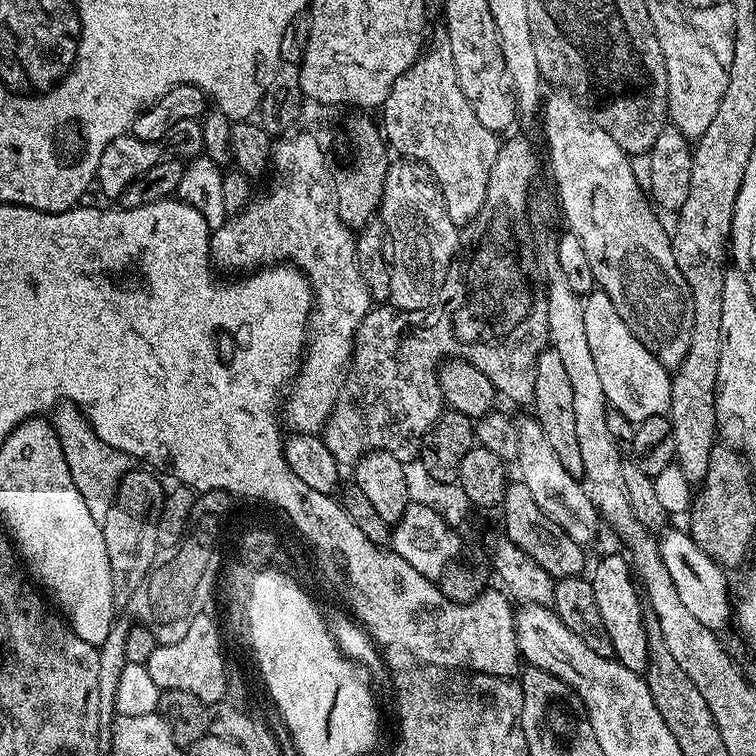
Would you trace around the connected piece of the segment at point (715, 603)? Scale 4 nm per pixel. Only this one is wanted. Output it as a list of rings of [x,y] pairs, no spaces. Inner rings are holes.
[[[665,527],[659,533],[658,543],[662,562],[666,562],[666,570],[670,573],[670,582],[674,582],[674,590],[678,590],[678,598],[686,605],[686,610],[702,622],[712,632],[719,633],[734,616],[734,596],[728,593],[729,573],[715,564],[697,544],[692,541],[683,527]]]

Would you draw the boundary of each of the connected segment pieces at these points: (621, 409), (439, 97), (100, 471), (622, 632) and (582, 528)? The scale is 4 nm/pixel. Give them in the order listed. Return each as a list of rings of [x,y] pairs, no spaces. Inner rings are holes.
[[[593,290],[583,297],[586,322],[586,338],[590,345],[590,354],[594,358],[594,370],[602,381],[602,394],[606,394],[610,407],[618,414],[626,414],[633,424],[641,424],[646,418],[665,415],[672,406],[672,377],[669,369],[660,365],[658,358],[634,338],[634,334],[618,318],[614,302],[605,292]]]
[[[440,28],[433,38],[431,35],[426,51],[417,56],[416,61],[396,79],[382,105],[382,112],[382,131],[389,149],[401,157],[420,160],[431,170],[440,185],[450,220],[456,227],[463,228],[471,222],[485,204],[486,186],[489,184],[491,167],[497,161],[500,140],[497,133],[482,125],[458,86],[457,67],[454,66],[447,29]]]
[[[57,404],[51,413],[50,423],[56,430],[62,454],[66,454],[66,466],[70,470],[70,478],[74,478],[74,486],[78,486],[78,494],[82,494],[92,517],[98,522],[104,521],[106,510],[110,510],[108,499],[111,497],[112,488],[115,488],[116,478],[120,472],[129,472],[127,454],[102,442],[102,438],[94,434],[91,420],[87,420],[81,408],[74,404]]]
[[[604,556],[590,573],[594,602],[598,602],[598,614],[602,614],[602,626],[606,626],[606,634],[610,636],[610,646],[614,646],[614,658],[626,670],[643,673],[648,669],[648,647],[646,646],[646,630],[644,629],[645,605],[634,579],[634,568],[629,557]]]
[[[528,418],[525,424],[519,425],[520,430],[520,467],[519,479],[530,488],[534,502],[541,515],[546,514],[549,520],[563,535],[578,542],[582,546],[588,546],[600,527],[599,512],[590,502],[588,492],[583,483],[558,462],[558,454],[546,442],[546,434],[542,434],[542,426],[535,419]]]

